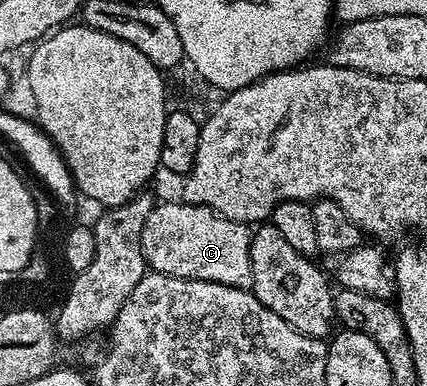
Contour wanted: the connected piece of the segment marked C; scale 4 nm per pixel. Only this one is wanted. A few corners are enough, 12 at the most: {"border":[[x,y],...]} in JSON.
{"border":[[160,202],[141,249],[152,271],[250,288],[248,224]]}

